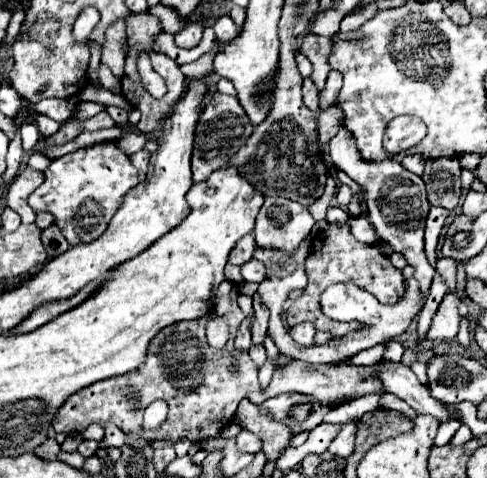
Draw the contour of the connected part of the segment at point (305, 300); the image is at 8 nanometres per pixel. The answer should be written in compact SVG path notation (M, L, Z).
M332 224L330 228L324 228L318 232L312 240L312 252L306 258L306 272L308 272L308 286L304 288L304 294L294 300L290 310L286 312L288 326L296 326L300 322L312 322L318 330L328 330L332 336L344 336L350 330L358 328L358 322L334 322L322 314L320 310L320 296L331 285L337 283L352 282L368 290L379 302L385 305L396 304L404 296L404 276L398 268L392 266L392 262L380 254L378 246L366 246L358 242L352 232L350 224Z

